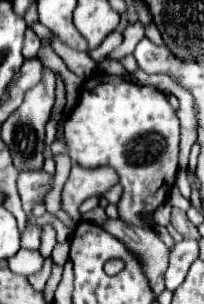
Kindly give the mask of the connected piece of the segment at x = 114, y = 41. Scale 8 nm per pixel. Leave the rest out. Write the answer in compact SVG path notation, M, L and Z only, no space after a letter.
M114 30L114 32L110 32L110 34L106 36L106 40L100 44L98 50L92 50L92 52L90 52L90 56L92 56L96 62L100 62L100 60L108 58L108 54L110 54L112 50L116 50L116 48L122 44L122 40L124 40L124 36Z

